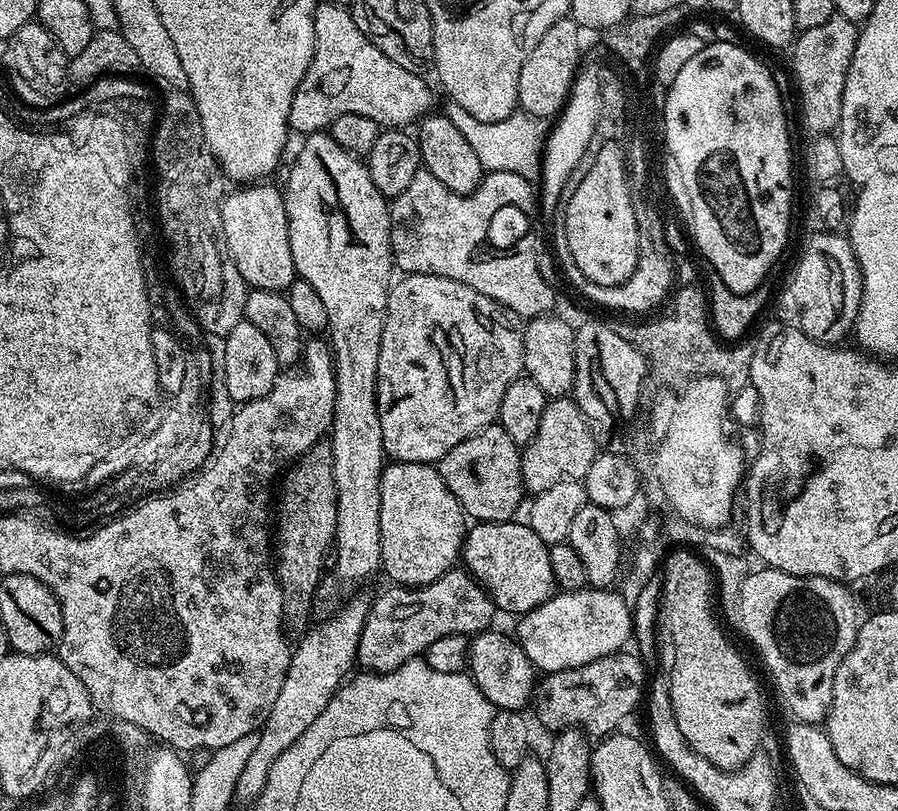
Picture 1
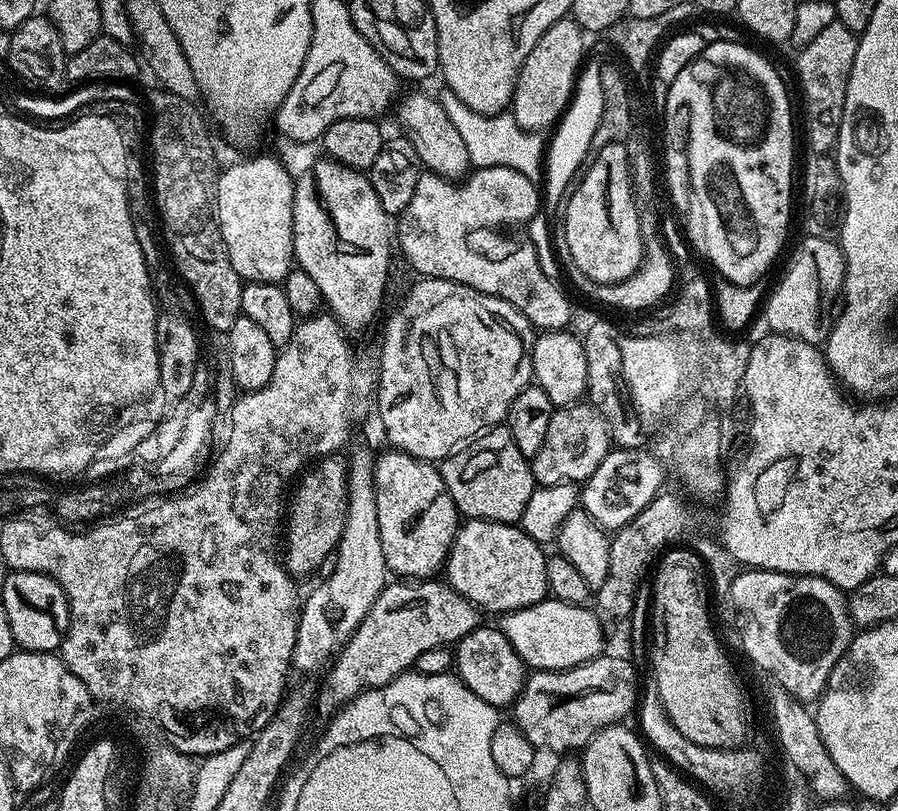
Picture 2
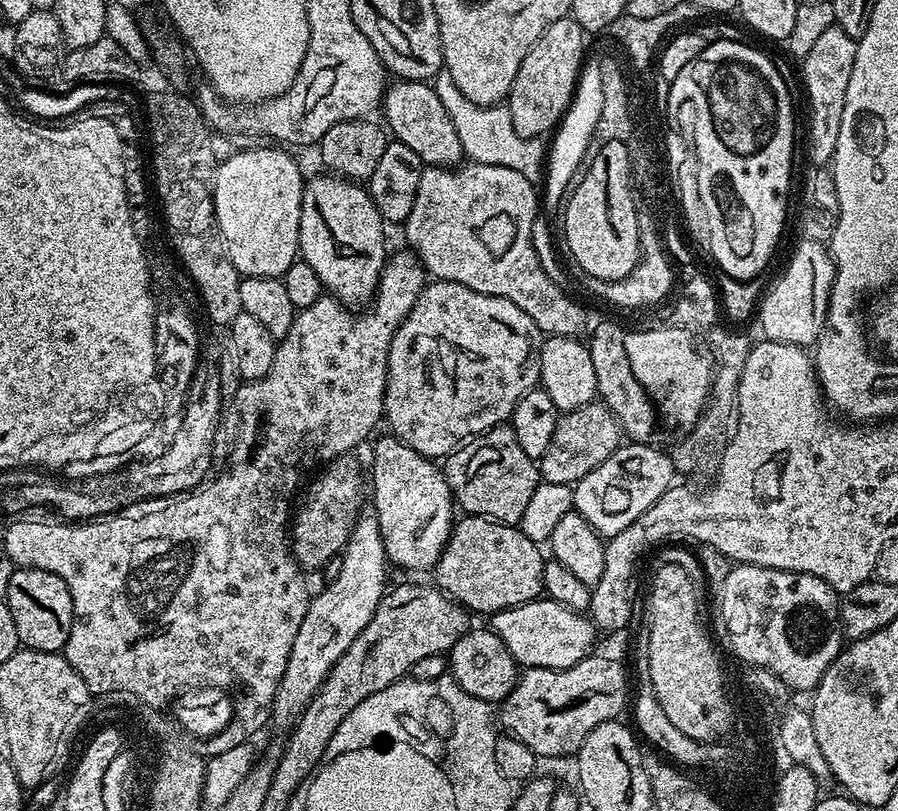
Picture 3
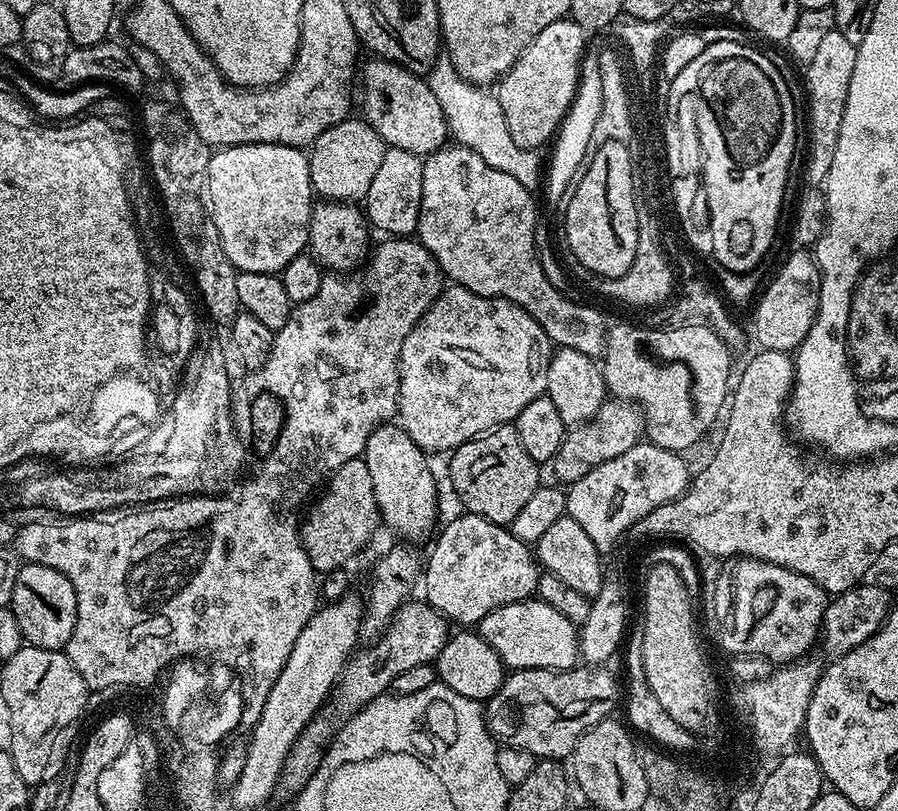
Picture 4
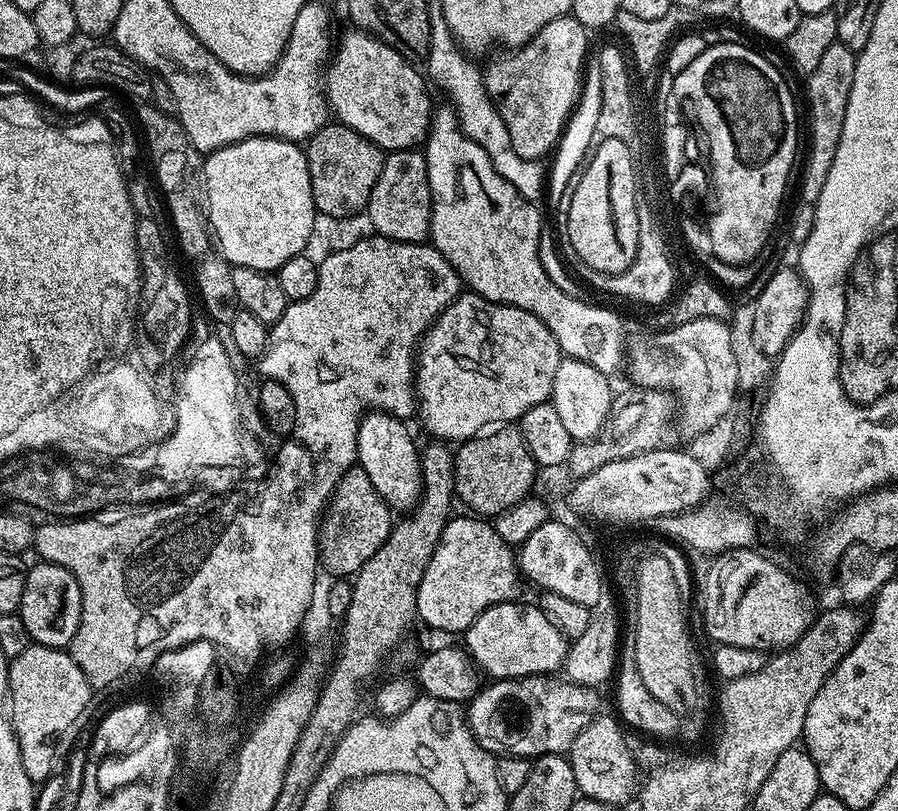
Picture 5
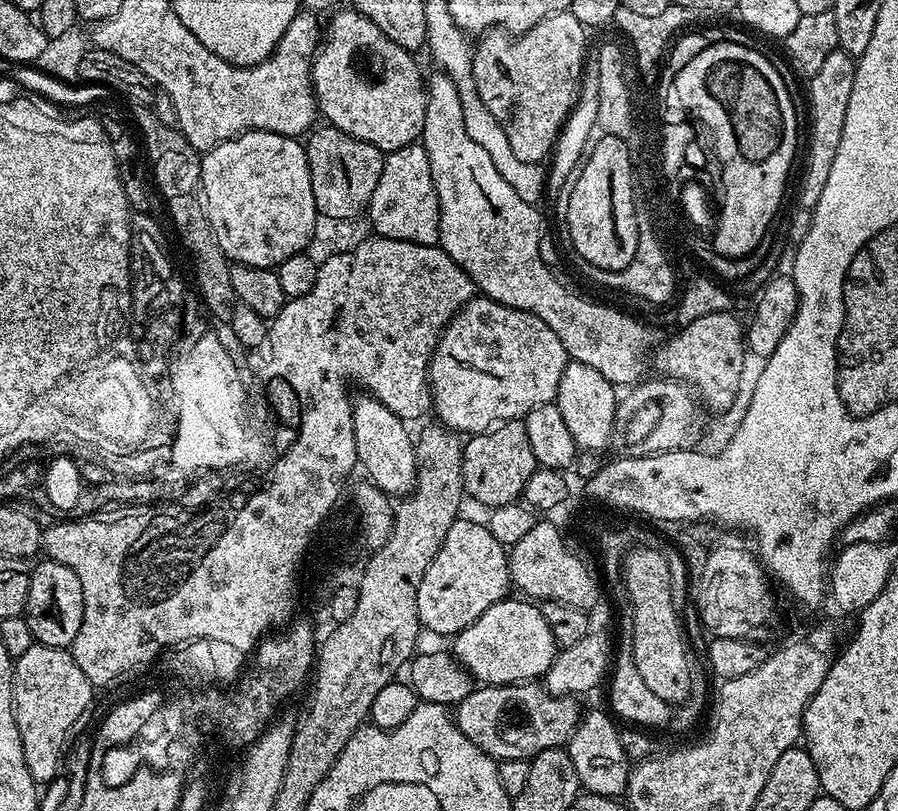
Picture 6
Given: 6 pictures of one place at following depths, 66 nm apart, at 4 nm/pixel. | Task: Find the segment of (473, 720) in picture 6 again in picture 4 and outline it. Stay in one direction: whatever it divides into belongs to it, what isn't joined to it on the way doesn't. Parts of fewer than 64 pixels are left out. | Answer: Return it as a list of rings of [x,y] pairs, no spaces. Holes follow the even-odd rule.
[[[573,666],[567,670],[518,668],[505,675],[502,686],[483,705],[492,739],[505,748],[526,750],[546,760],[571,757],[576,744],[598,722],[609,719],[622,688],[604,666]]]

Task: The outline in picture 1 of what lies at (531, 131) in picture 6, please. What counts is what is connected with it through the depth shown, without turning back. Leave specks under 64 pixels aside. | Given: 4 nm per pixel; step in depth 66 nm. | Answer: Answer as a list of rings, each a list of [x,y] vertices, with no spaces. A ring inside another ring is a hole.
[[[565,18],[554,22],[554,26],[550,26],[550,30],[542,34],[538,46],[530,50],[526,62],[522,62],[522,74],[518,74],[518,104],[527,115],[552,118],[563,108],[582,64],[580,35],[582,29],[575,20]]]

